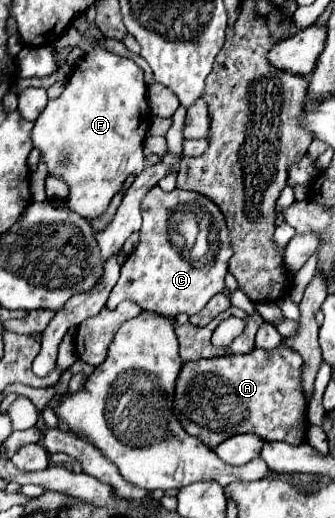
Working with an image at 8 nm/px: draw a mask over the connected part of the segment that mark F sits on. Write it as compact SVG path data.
M91 44L91 50L75 66L63 94L49 100L47 108L39 114L33 128L33 146L41 150L41 156L49 168L49 174L59 174L69 182L67 208L75 210L87 220L101 216L109 200L119 192L129 174L139 174L145 168L143 138L149 128L151 114L147 106L147 84L143 80L143 70L131 60L121 58L99 44Z

